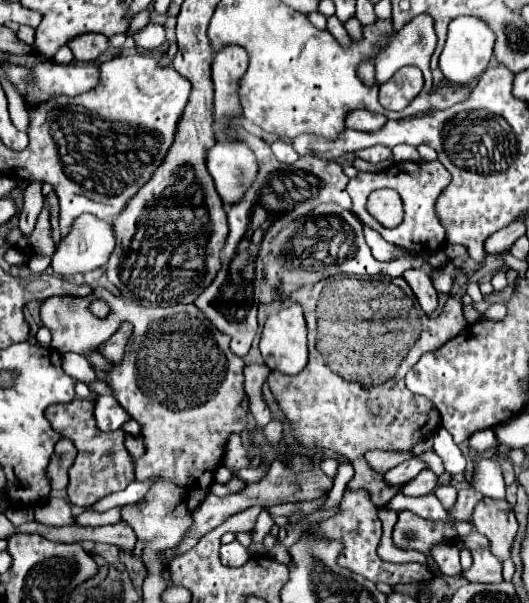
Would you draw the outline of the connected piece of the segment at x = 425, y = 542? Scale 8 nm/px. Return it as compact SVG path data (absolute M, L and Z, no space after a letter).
M402 511L394 525L392 539L402 549L418 549L430 555L430 547L438 541L454 541L458 535L450 523L422 519L410 511Z

